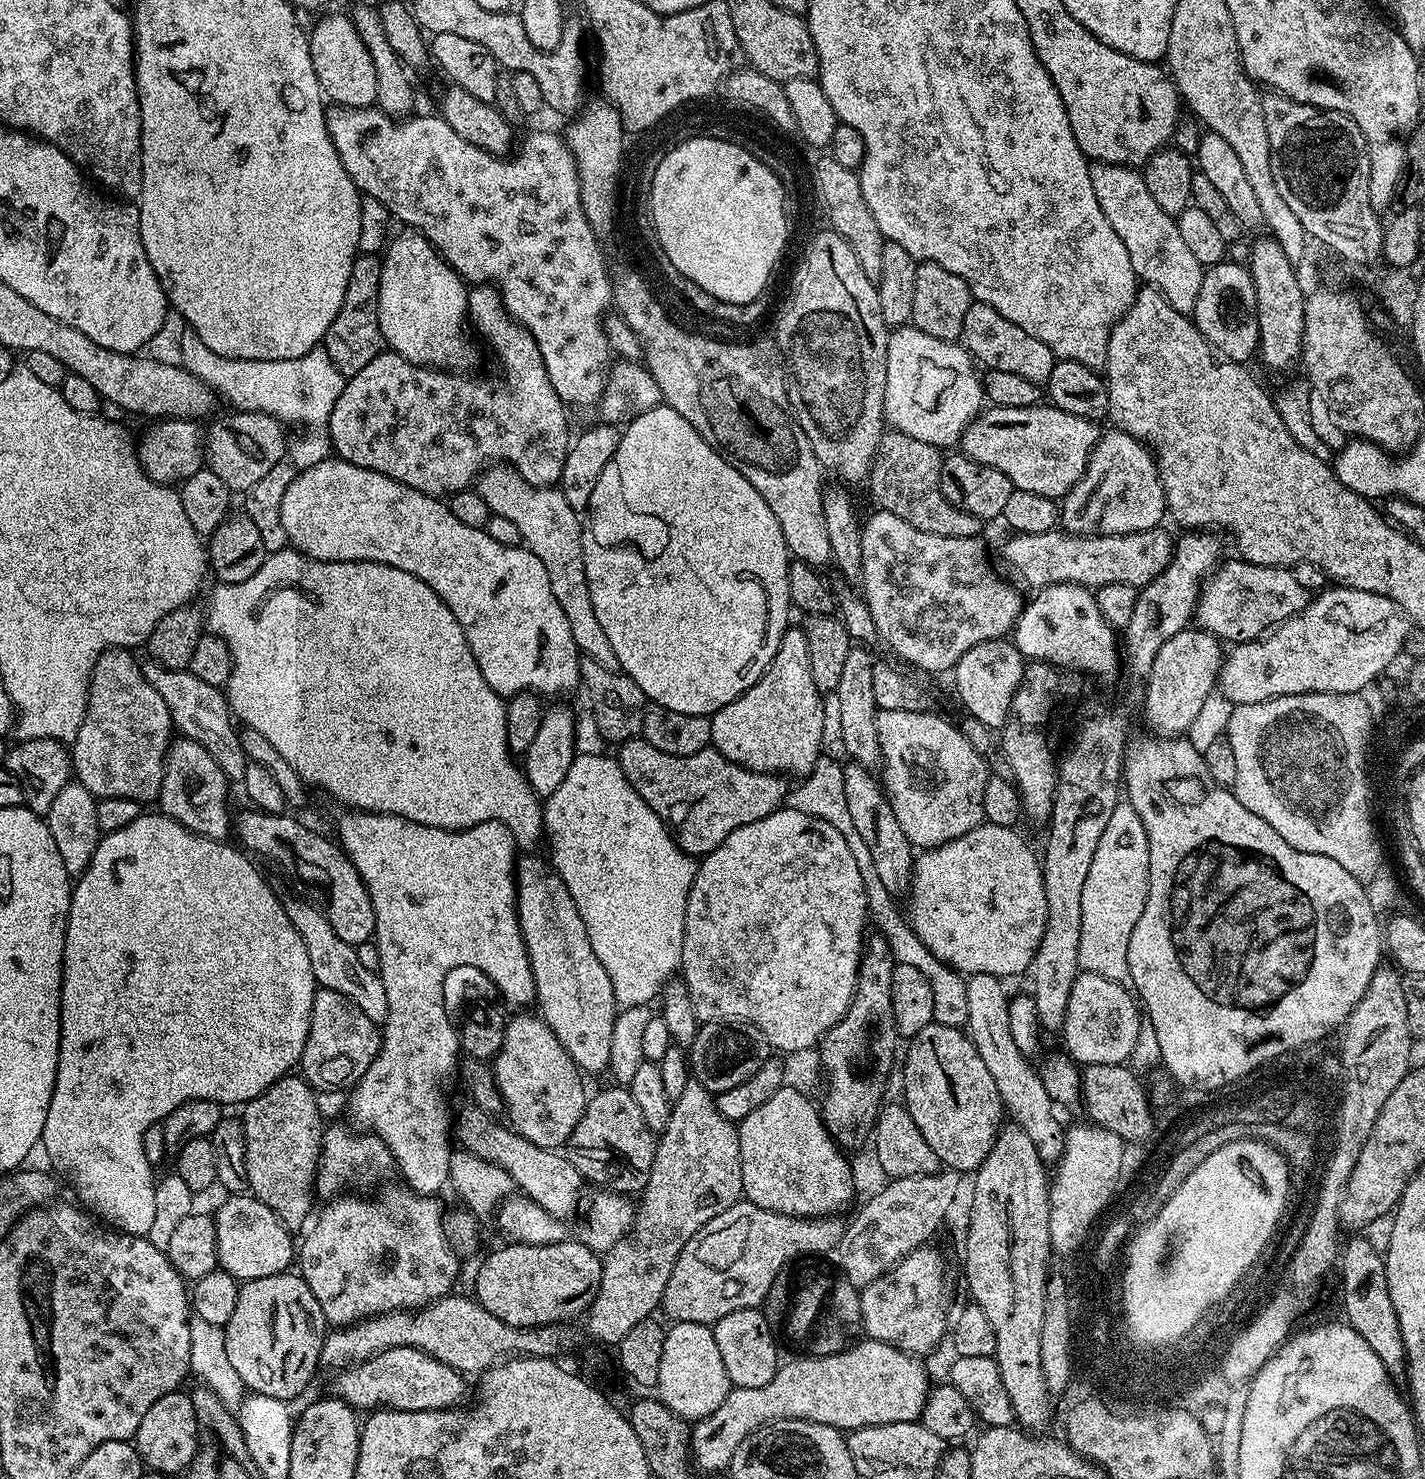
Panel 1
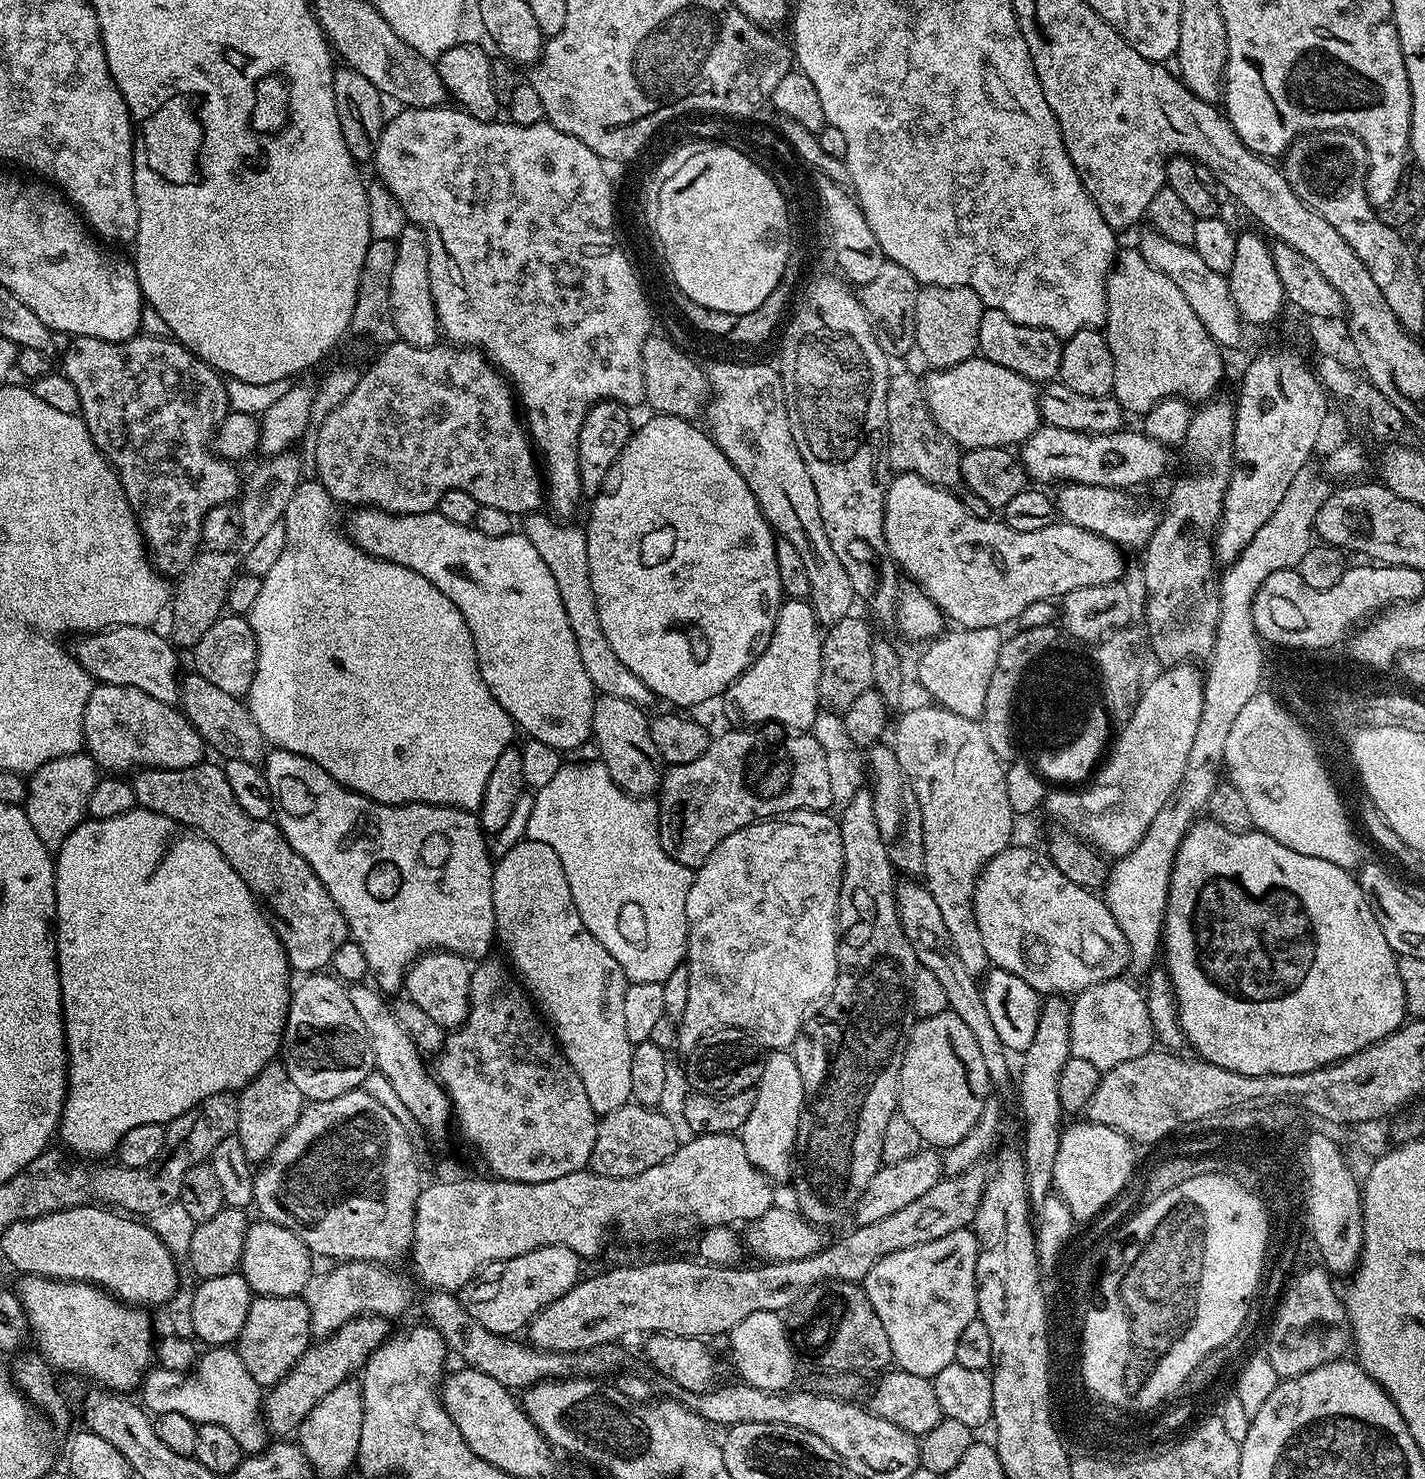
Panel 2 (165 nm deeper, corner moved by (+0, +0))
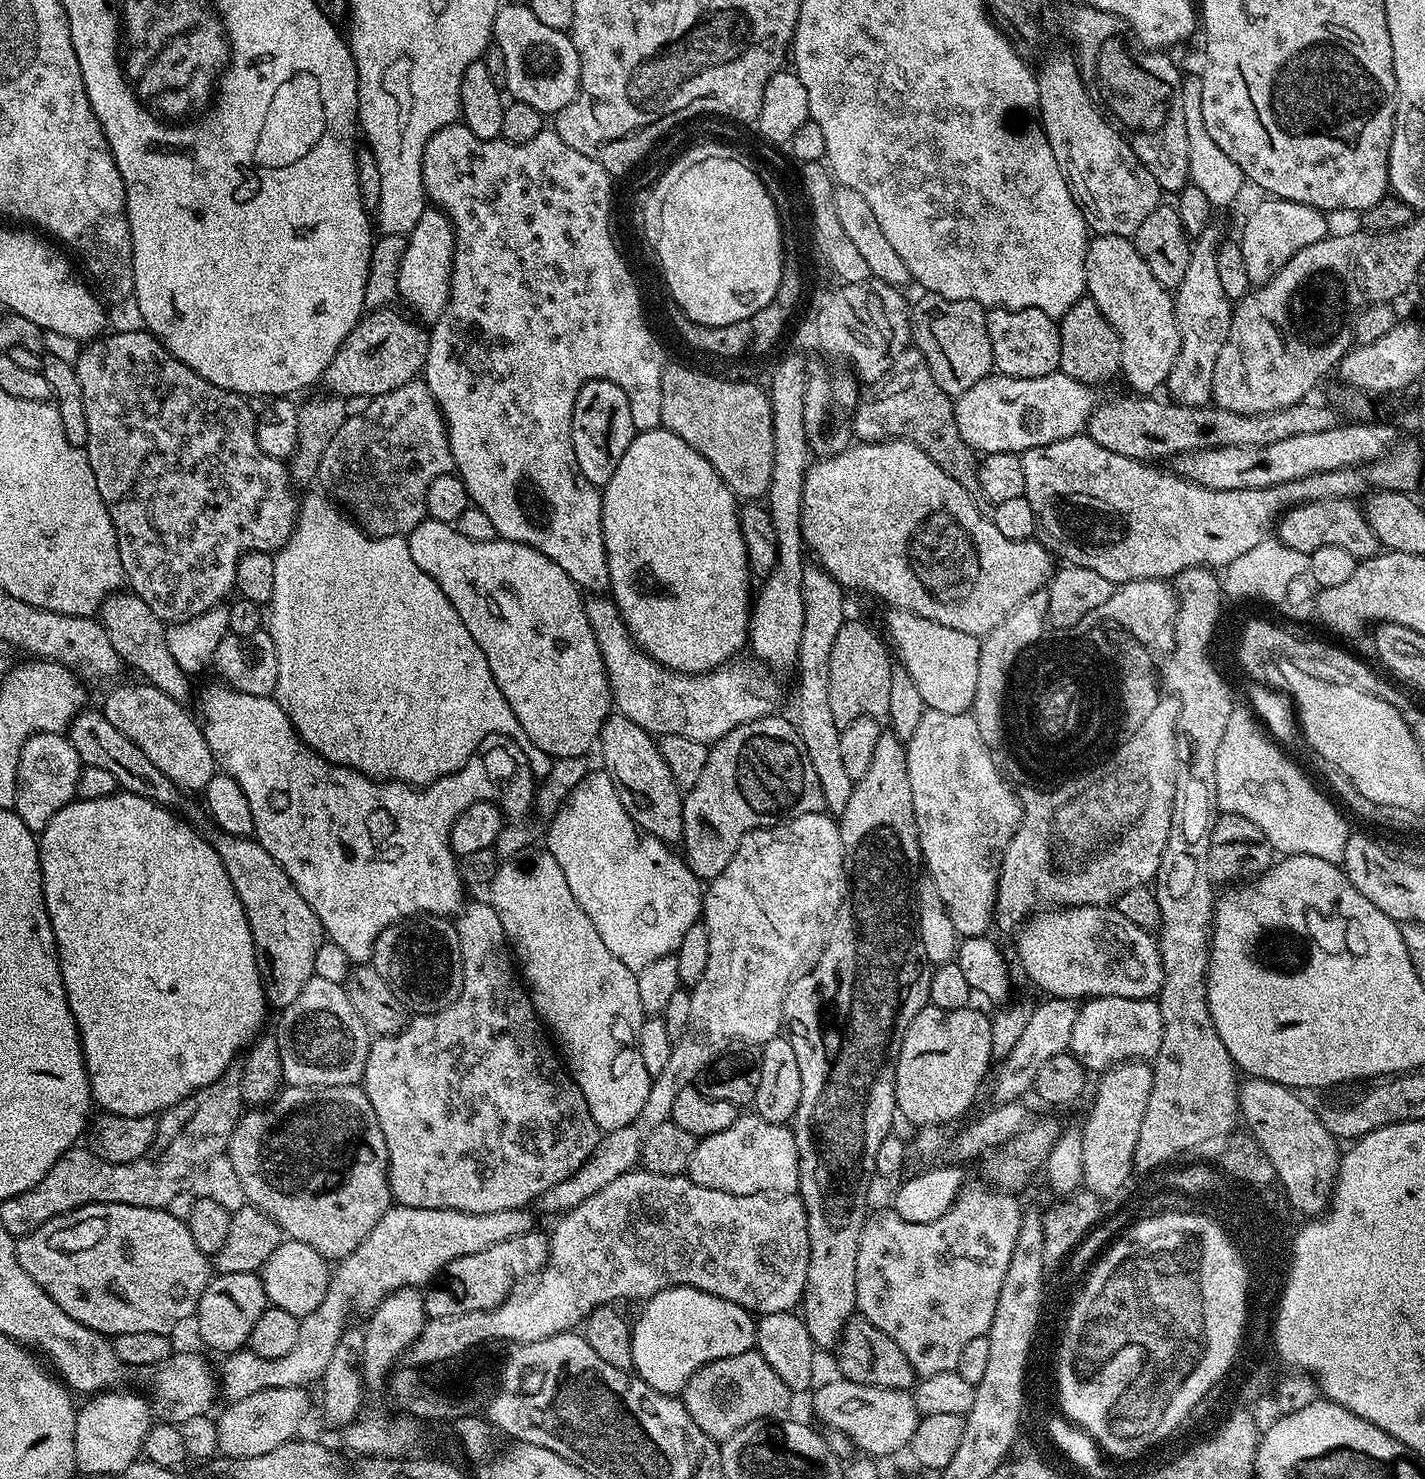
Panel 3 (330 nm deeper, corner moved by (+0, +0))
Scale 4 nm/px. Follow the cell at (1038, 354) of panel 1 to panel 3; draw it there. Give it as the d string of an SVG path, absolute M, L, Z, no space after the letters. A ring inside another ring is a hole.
M994 307L987 309L986 330L990 334L990 350L995 371L1001 376L1014 378L1042 378L1046 374L1057 371L1060 366L1060 326L1053 317L1042 314L1037 308L1010 310Z

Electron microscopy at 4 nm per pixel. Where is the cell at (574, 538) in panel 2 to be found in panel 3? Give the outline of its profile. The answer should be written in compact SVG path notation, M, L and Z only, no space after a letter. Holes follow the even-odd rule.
M596 594L585 599L584 609L602 654L615 711L629 716L653 737L682 734L682 738L715 742L730 734L730 730L739 724L757 720L779 709L776 707L780 704L780 688L767 676L767 671L759 672L736 658L709 672L675 672L636 647L616 604L607 595Z

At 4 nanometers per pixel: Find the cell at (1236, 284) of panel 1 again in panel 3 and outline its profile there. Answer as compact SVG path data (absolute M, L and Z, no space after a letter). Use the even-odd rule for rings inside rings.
M1264 198L1264 201L1244 220L1244 229L1240 232L1238 243L1242 250L1242 258L1246 262L1246 274L1250 274L1253 286L1270 282L1298 250L1306 246L1314 246L1314 242L1329 235L1329 217L1319 208L1311 208L1309 204L1299 204L1289 200Z

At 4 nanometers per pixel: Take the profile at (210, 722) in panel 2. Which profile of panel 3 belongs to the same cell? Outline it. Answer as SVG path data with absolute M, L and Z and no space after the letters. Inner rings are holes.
M113 592L100 605L98 618L121 663L138 670L147 683L162 690L168 697L183 704L188 702L187 699L192 692L191 677L178 666L170 654L167 625L150 610L146 602L133 592Z

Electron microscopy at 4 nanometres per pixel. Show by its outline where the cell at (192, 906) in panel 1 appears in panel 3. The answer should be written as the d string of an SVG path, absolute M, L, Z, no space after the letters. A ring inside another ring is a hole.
M117 790L114 795L107 796L106 798L94 798L93 800L77 798L73 800L72 803L67 804L62 810L58 810L58 814L54 814L54 818L50 818L50 822L38 836L44 901L46 902L46 910L52 923L52 929L54 930L56 954L60 957L60 973L62 974L62 982L64 983L66 998L70 1006L70 1014L74 1018L76 1029L80 1032L80 1045L84 1047L84 1065L88 1071L88 1081L92 1087L92 1099L99 1107L101 1104L101 1109L104 1112L113 1112L119 1116L156 1116L170 1106L182 1102L182 1098L186 1098L191 1092L198 1091L202 1086L210 1086L210 1082L217 1080L224 1071L237 1063L241 1053L261 1035L262 1029L260 1027L264 1024L264 1008L266 1009L264 987L260 981L258 966L256 965L254 938L250 934L250 926L248 925L248 919L244 913L242 902L230 882L230 874L226 874L226 866L222 866L222 862L218 858L216 851L212 849L211 843L205 837L203 840L186 821L179 820L175 816L176 814L175 811L166 809L160 804L155 804L152 800L142 798L138 794L130 794L123 790Z

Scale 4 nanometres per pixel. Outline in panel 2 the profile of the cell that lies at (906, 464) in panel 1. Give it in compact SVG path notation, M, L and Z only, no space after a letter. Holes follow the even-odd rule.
M900 372L891 377L886 394L886 418L888 419L888 435L886 447L888 450L888 467L893 473L913 472L921 476L927 484L933 484L953 492L957 498L978 518L993 519L994 509L986 506L978 494L971 492L964 485L960 457L962 449L934 422L928 412L928 403L924 397L924 386L921 377L911 376L908 372Z

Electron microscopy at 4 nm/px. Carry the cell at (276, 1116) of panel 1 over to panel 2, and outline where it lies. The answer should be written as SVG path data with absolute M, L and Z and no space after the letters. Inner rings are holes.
M273 1062L266 1065L245 1088L238 1092L238 1126L236 1137L246 1150L246 1158L253 1162L263 1162L278 1146L278 1142L298 1122L304 1112L306 1101L302 1090L294 1086L290 1074L283 1063Z

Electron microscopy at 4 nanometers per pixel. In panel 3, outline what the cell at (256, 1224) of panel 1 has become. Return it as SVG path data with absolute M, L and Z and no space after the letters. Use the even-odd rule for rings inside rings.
M281 1239L278 1250L270 1254L270 1258L258 1273L264 1283L264 1293L269 1305L286 1310L286 1314L294 1314L302 1318L314 1310L326 1298L326 1290L330 1279L330 1264L318 1250L314 1250L306 1242Z

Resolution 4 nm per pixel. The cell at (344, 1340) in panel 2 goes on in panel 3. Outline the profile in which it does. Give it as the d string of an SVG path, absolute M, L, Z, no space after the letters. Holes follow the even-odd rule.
M280 1386L248 1394L246 1398L231 1401L215 1417L218 1432L219 1455L228 1460L258 1458L258 1454L270 1454L288 1440L297 1439L300 1427L308 1416L308 1407L314 1400L308 1397L308 1388Z

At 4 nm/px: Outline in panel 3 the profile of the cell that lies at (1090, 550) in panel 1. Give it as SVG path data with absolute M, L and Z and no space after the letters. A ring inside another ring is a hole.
M881 440L878 444L860 442L849 447L847 452L839 452L837 456L817 459L804 474L802 534L807 551L816 555L815 563L825 572L829 572L840 583L841 588L861 588L862 591L885 600L885 605L913 612L922 618L933 620L942 626L950 626L954 630L962 630L977 638L983 638L987 632L994 630L994 626L998 626L998 622L1002 622L1002 618L1006 618L1006 614L1010 614L1014 606L1022 602L1022 598L1045 587L1054 571L1054 557L1039 539L1006 538L998 531L998 526L994 526L992 519L982 515L978 506L974 506L970 494L966 494L966 490L962 490L962 486L958 486L958 482L954 482L950 474L946 474L926 453L918 450L918 446L905 440Z

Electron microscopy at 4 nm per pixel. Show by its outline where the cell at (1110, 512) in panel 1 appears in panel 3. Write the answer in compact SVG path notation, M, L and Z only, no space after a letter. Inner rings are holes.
M1209 226L1202 235L1195 237L1190 266L1186 266L1186 274L1174 290L1174 318L1180 335L1180 349L1168 375L1166 389L1175 403L1186 406L1213 403L1214 366L1218 363L1222 342L1226 342L1226 334L1230 334L1234 304L1228 299L1226 290L1222 290L1222 282L1218 278L1221 243L1222 237L1216 226Z

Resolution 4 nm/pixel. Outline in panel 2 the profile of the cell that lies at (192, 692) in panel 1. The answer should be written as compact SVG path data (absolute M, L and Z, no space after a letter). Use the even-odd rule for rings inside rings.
M118 626L117 628L105 628L102 632L93 632L79 637L80 640L74 647L74 655L77 662L83 666L93 681L118 686L134 686L150 698L158 698L158 702L175 705L180 698L181 672L176 665L176 652L171 639L167 635L159 636L155 627L139 628L138 626Z

